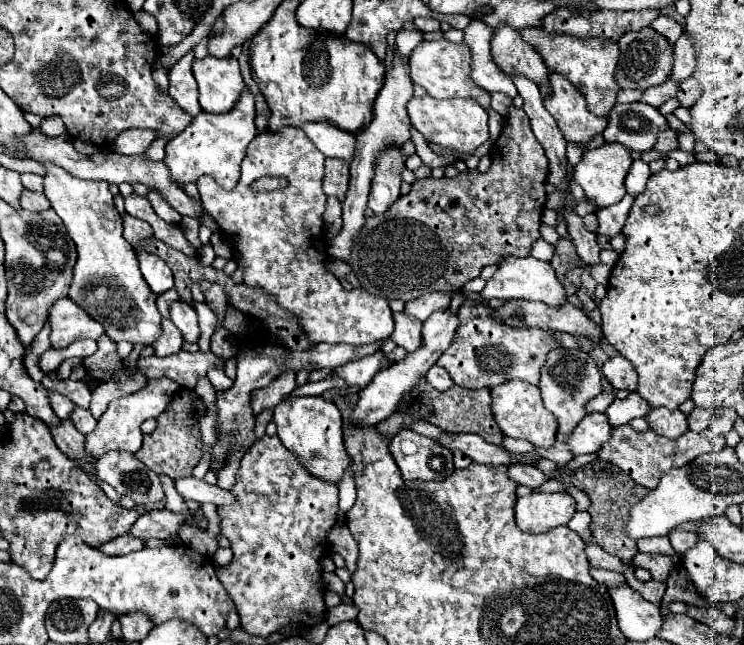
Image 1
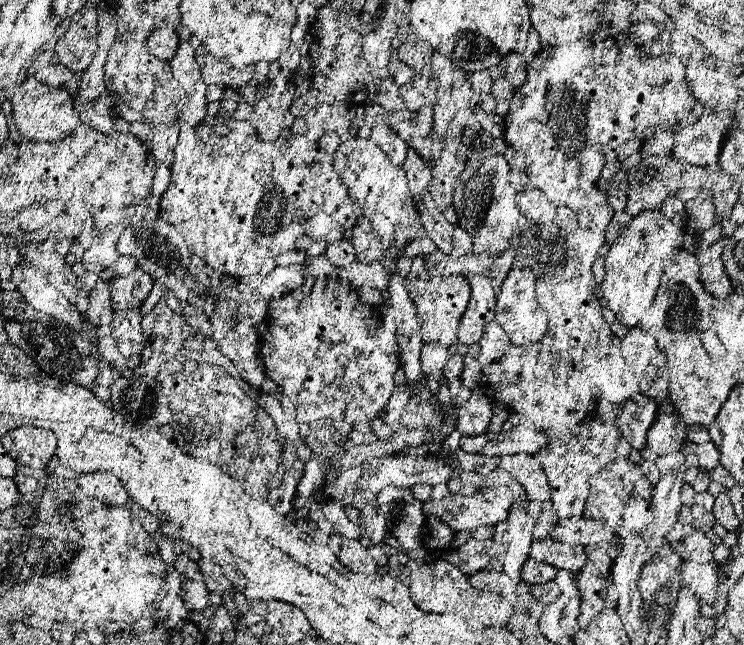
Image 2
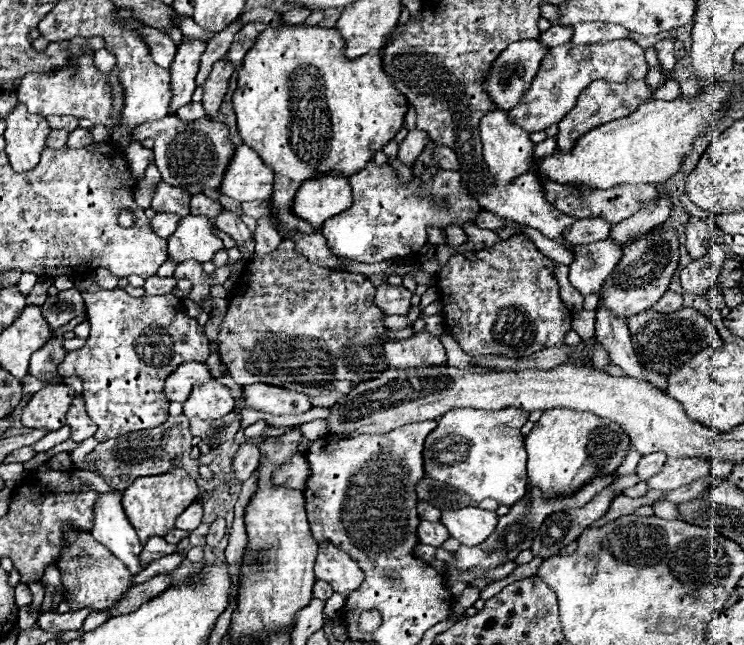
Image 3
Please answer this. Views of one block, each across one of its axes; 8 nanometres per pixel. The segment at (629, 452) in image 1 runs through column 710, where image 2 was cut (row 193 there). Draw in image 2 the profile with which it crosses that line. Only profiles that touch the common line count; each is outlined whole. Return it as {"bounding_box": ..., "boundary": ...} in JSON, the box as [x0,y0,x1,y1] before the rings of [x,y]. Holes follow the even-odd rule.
{"bounding_box":[430,150,464,208],"boundary":[[[442,150],[438,152],[438,156],[434,156],[430,194],[434,196],[434,200],[438,200],[440,208],[446,208],[452,204],[452,186],[454,186],[454,180],[460,176],[462,168],[464,168],[464,162],[456,160],[450,150]]]}

